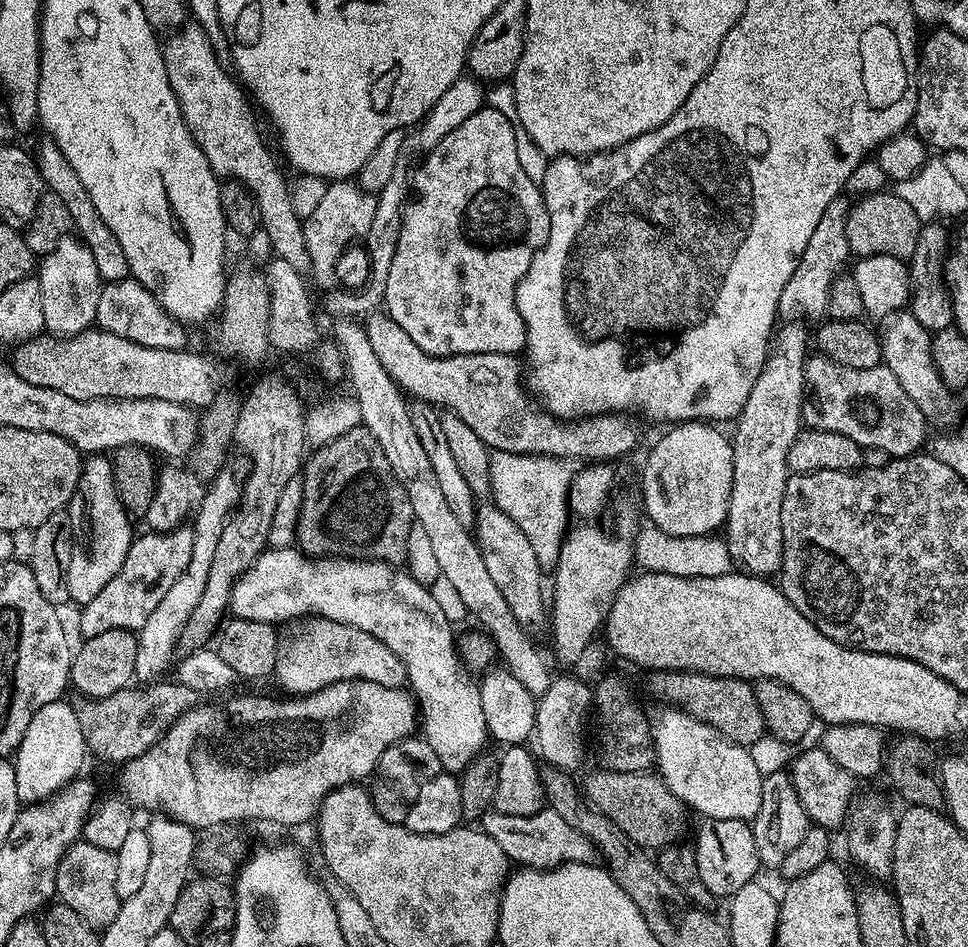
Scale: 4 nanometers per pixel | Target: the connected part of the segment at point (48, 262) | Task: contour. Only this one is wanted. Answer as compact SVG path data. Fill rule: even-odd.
M64 236L55 250L41 259L38 279L42 286L45 331L51 337L68 339L95 325L98 298L104 282L98 274L94 256L79 237Z

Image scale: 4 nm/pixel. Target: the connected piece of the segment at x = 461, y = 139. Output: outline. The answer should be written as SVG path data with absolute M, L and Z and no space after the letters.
M483 106L478 111L466 118L456 130L451 130L438 146L434 146L426 152L426 157L420 165L415 165L410 176L410 195L404 209L401 233L398 234L397 249L394 258L391 259L390 274L387 275L387 285L383 311L410 338L423 352L429 352L432 356L457 356L458 354L486 354L487 352L511 352L519 353L527 345L528 331L524 328L522 314L516 308L516 291L522 282L522 278L528 270L534 258L539 254L544 243L550 238L550 214L546 210L546 202L541 185L522 170L518 163L518 150L514 143L514 124L510 123L498 110Z

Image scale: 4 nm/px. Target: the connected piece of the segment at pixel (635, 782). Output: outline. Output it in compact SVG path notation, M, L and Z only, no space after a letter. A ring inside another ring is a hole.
M599 771L594 773L585 784L584 782L582 784L582 796L588 804L605 815L606 818L610 818L610 821L614 822L614 826L618 826L622 834L641 849L659 850L677 843L676 839L688 828L690 812L686 805L665 786L659 775L643 772Z

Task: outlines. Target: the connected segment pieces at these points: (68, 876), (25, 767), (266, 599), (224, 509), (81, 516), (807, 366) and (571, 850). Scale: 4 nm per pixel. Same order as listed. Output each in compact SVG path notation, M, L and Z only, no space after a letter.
M83 842L72 844L66 850L56 875L56 896L59 903L70 906L80 914L91 928L102 930L114 922L114 914L120 909L118 889L114 882L118 875L118 858L115 852L101 850Z
M54 698L50 703L35 711L22 742L13 757L15 782L21 803L40 803L57 794L68 783L79 777L86 757L82 730L78 723L75 707Z
M295 547L268 548L236 579L236 585L232 587L230 612L238 620L253 620L273 626L280 626L283 620L292 620L295 616L333 620L366 630L366 634L374 634L374 638L390 646L390 650L398 654L402 666L406 666L406 684L416 697L423 739L433 748L441 769L460 774L485 751L484 743L489 743L490 737L486 714L482 714L480 689L475 683L468 684L464 677L458 640L455 635L452 637L453 621L448 620L438 602L434 602L431 587L420 584L403 567L385 564L381 560L309 558Z
M245 459L225 465L218 471L207 485L208 493L199 497L198 507L194 512L196 522L191 525L194 534L194 546L190 550L190 562L186 570L182 570L182 578L170 586L170 590L163 596L162 602L146 618L146 626L142 626L136 638L138 654L136 655L135 679L148 680L144 682L156 682L161 679L164 667L172 660L172 650L182 636L182 629L188 624L190 614L194 614L194 606L198 606L198 598L202 598L202 590L206 590L206 582L210 578L210 565L214 562L214 553L222 538L225 522L231 516L233 509L240 500L244 479L248 475L248 462Z
M92 454L84 460L76 492L66 509L66 519L72 530L72 553L66 570L68 599L77 600L77 605L83 606L90 602L90 598L98 598L102 586L122 570L122 562L126 562L126 554L134 539L133 521L116 493L112 461L107 455Z
M819 354L809 355L804 364L803 423L818 432L846 434L846 438L858 442L861 448L884 450L891 458L917 455L923 449L920 447L924 444L924 435L930 431L922 410L898 386L898 378L894 378L889 368L851 368Z
M549 806L538 814L530 816L507 816L495 810L489 810L482 821L482 831L506 854L513 865L526 868L549 870L561 868L564 864L591 864L597 859L595 845L571 828L569 823L556 814Z

